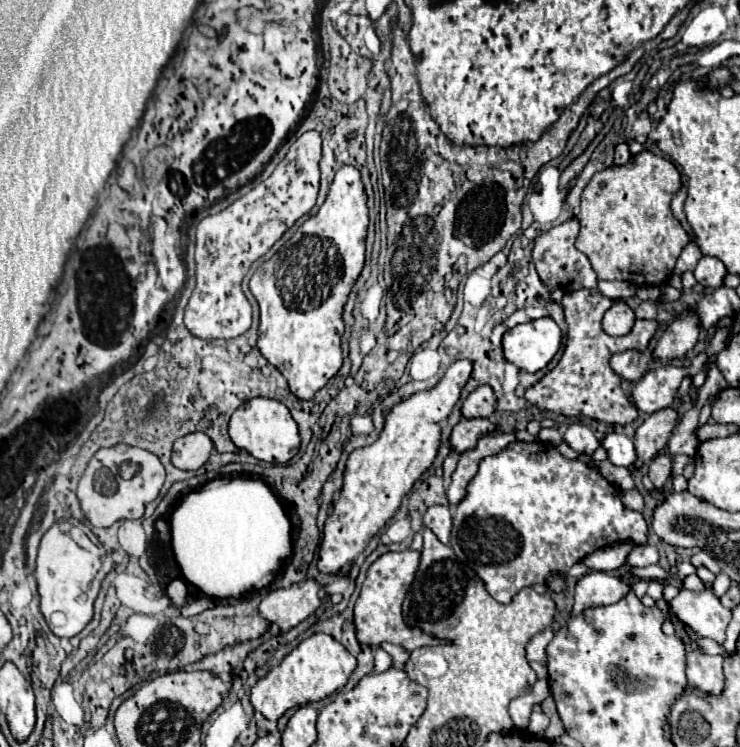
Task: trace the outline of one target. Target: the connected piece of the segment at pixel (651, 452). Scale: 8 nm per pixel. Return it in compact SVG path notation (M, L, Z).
M664 408L646 416L646 420L636 428L634 446L638 458L630 466L632 472L648 464L654 456L658 456L666 448L672 430L676 428L676 422L678 422L678 412L674 408Z

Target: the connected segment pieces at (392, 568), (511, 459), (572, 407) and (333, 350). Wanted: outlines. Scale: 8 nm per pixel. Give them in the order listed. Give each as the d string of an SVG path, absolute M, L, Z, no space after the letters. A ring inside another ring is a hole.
M404 550L404 552L386 552L382 554L366 574L366 580L362 584L362 592L354 606L354 626L356 626L356 638L364 646L380 646L382 642L398 644L406 652L412 652L422 646L436 646L436 644L448 644L444 638L436 638L430 634L424 634L418 626L408 626L402 616L402 602L404 594L408 592L408 586L414 582L414 574L418 570L420 552L416 550Z
M512 442L508 448L500 450L498 454L492 454L488 458L484 458L480 462L480 470L478 474L472 478L472 482L468 482L468 490L466 496L456 504L454 516L452 516L452 532L450 532L450 546L456 552L456 556L460 558L460 562L464 562L470 570L474 570L474 574L484 582L486 590L490 592L490 596L502 604L512 602L512 598L526 586L536 586L536 584L544 584L552 574L566 574L576 562L580 562L584 556L596 552L598 548L606 548L614 542L624 542L624 540L632 540L634 544L646 544L648 540L648 526L646 520L642 518L640 512L628 510L622 500L620 500L620 490L610 484L594 466L584 464L580 460L568 460L564 458L554 446L542 444L542 442Z
M576 290L566 292L562 298L566 322L568 322L568 336L566 348L560 362L532 388L526 388L524 398L538 406L540 410L552 410L564 416L586 416L608 424L630 424L638 416L638 410L630 404L626 394L620 388L620 378L610 368L610 356L624 352L624 350L645 351L658 330L656 320L638 320L634 322L632 330L624 338L608 336L602 330L602 318L608 310L608 298L600 292L592 293L590 290ZM590 308L592 308L592 326L590 326Z
M342 166L318 214L306 220L280 252L262 262L250 278L250 290L260 304L258 348L284 374L290 392L300 400L310 400L342 366L342 312L364 266L366 200L360 170ZM286 362L290 362L288 370Z

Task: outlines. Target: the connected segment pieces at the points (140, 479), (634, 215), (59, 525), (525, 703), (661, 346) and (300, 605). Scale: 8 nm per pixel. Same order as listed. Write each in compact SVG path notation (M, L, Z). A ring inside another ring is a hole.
M116 444L110 448L100 448L92 456L84 476L80 478L78 498L92 526L104 528L124 518L142 518L146 502L152 502L158 496L164 484L164 478L166 478L166 472L156 454L142 448L128 446L128 444ZM122 470L138 470L138 472L128 478L126 474L122 476Z
M648 150L634 154L624 166L610 166L592 176L592 180L584 188L580 214L576 216L580 222L576 248L588 256L598 280L624 280L634 286L642 284L660 286L670 278L682 248L692 241L692 237L686 234L686 230L672 216L670 210L670 202L680 188L682 180L678 168L670 160L656 156Z
M58 520L42 536L36 558L36 584L40 594L40 610L50 630L60 638L76 636L92 620L92 604L98 596L100 582L114 568L110 552L98 536L80 520Z
M540 684L534 686L532 694L526 694L526 696L520 696L516 700L510 702L508 706L508 712L510 712L510 718L514 722L514 726L518 730L524 730L528 726L528 718L530 718L530 712L532 712L532 706L542 702L544 698L548 696L548 690L544 690Z
M694 312L680 314L658 340L652 356L662 360L680 360L694 350L700 336L700 322Z
M302 580L298 584L292 584L290 588L272 590L262 598L258 606L260 618L276 624L284 634L306 620L310 614L314 614L314 610L322 602L318 596L320 588L322 586L314 580Z

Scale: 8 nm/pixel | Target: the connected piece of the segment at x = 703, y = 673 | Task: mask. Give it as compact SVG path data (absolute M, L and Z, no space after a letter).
M686 644L686 654L688 654L688 666L686 666L686 676L688 684L692 688L718 694L722 692L724 686L724 674L722 674L722 656L710 656L702 652L696 646Z

